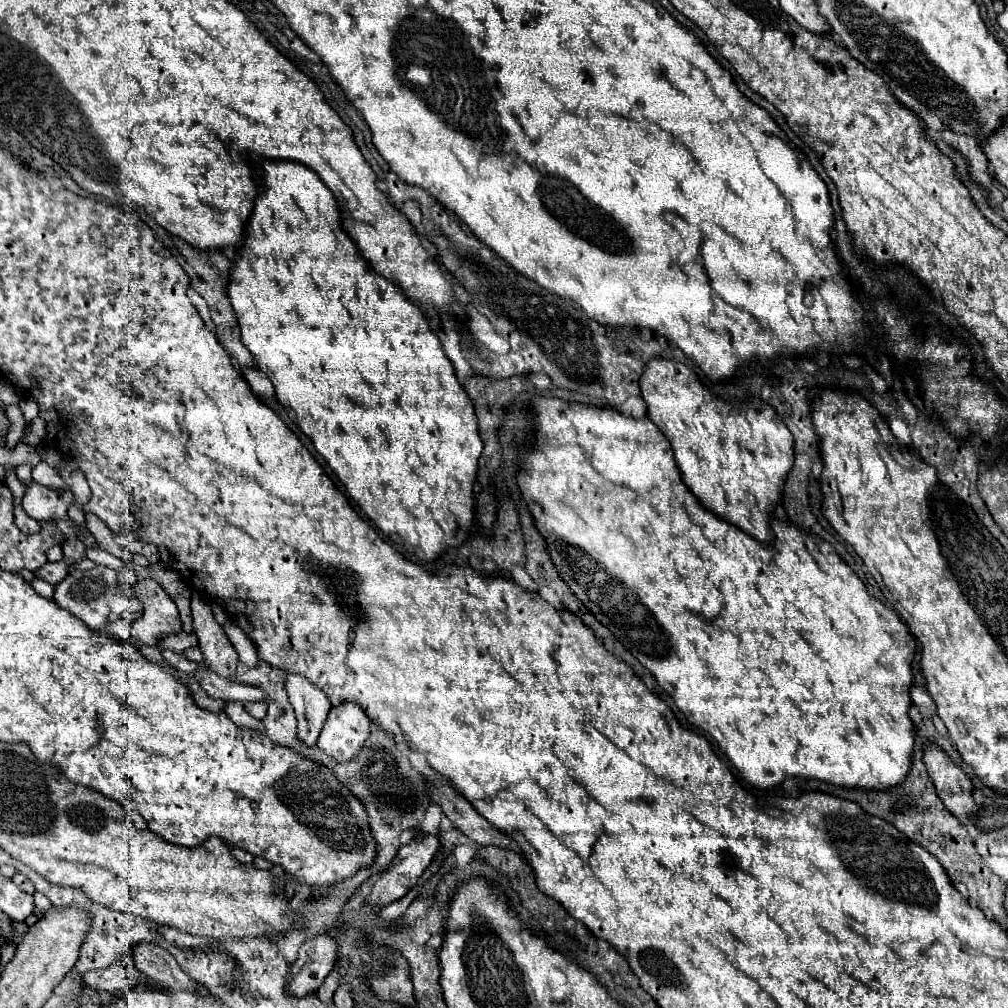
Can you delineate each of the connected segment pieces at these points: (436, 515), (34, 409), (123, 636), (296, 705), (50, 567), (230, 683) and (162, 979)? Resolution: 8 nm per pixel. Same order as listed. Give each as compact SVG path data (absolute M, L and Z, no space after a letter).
M250 156L248 160L254 170L254 182L257 188L254 208L244 228L244 242L236 246L234 268L230 270L230 282L226 288L226 296L234 308L238 318L242 344L256 358L256 366L272 380L274 396L280 406L288 412L292 422L312 440L314 448L328 462L332 472L344 484L348 496L356 502L356 506L378 526L392 542L400 544L406 552L412 552L418 560L430 562L438 558L448 546L456 546L466 538L466 532L472 524L472 508L474 508L474 492L472 484L476 478L478 458L482 452L482 440L478 436L478 422L474 414L474 406L458 382L452 362L446 358L440 348L438 336L430 330L430 324L420 308L412 304L406 292L394 284L392 280L378 274L368 260L364 260L362 252L350 240L340 222L340 208L332 192L322 184L318 174L308 166L290 160L264 160L258 156Z
M22 400L18 406L20 406L26 422L32 422L32 420L38 416L38 406L36 406L32 400Z
M138 580L134 592L136 592L136 598L140 600L142 608L144 608L142 618L138 622L129 622L122 619L109 622L107 631L111 637L124 641L134 638L140 646L156 646L162 638L166 638L166 636L182 630L180 628L180 618L178 618L176 604L172 602L172 598L154 580Z
M288 674L286 690L288 690L290 704L298 718L298 738L304 746L314 748L316 738L322 730L322 724L332 704L326 698L326 694L322 694L322 690L318 690L314 684L310 684L302 676Z
M60 560L60 562L46 562L44 566L40 566L36 570L36 576L46 580L46 582L50 582L52 586L56 586L66 574L68 574L68 564L64 560Z
M208 672L204 678L200 678L198 684L210 698L216 698L222 702L258 702L258 700L264 700L266 696L260 688L238 684L236 680L220 678L214 672Z
M140 942L130 952L132 952L132 958L136 962L136 968L142 974L146 974L150 980L164 986L168 992L190 990L194 994L206 994L206 990L202 986L198 986L194 980L190 980L180 970L174 956L168 954L162 946L150 944L150 942Z

